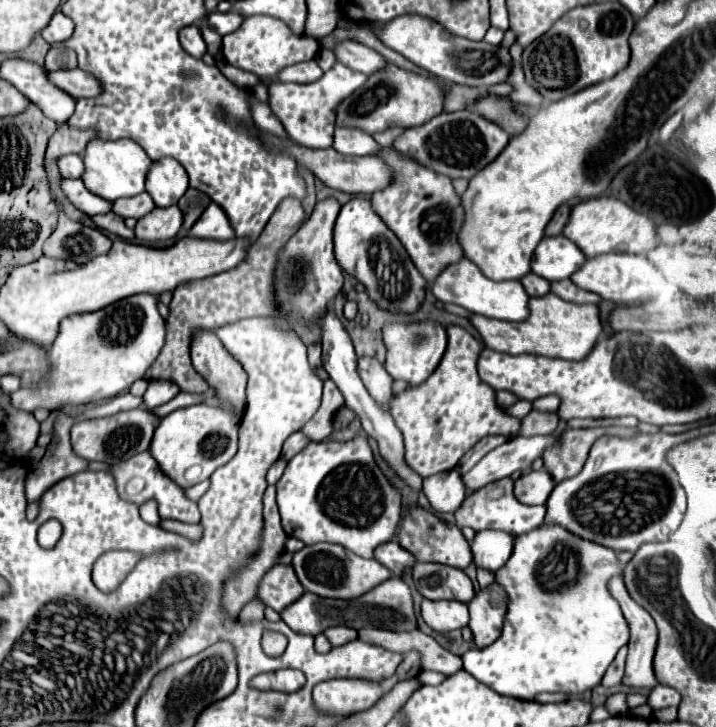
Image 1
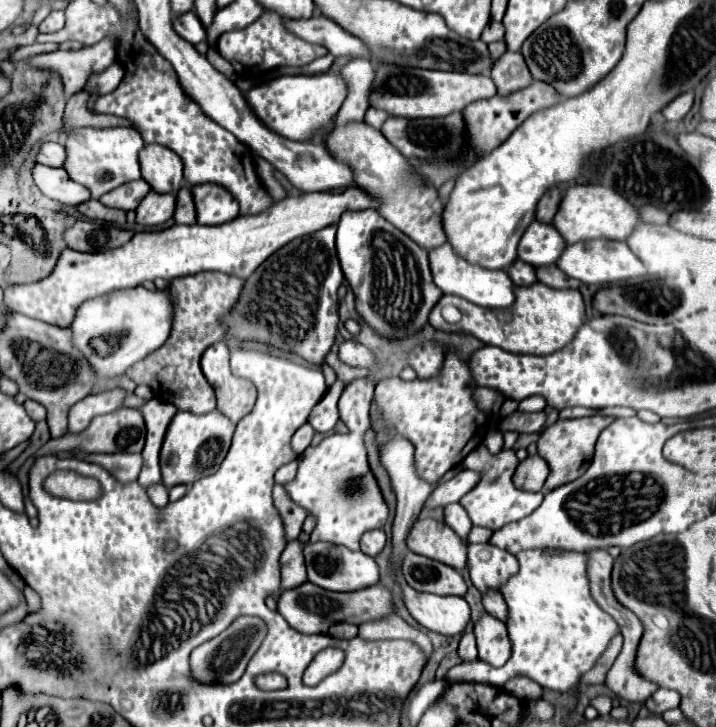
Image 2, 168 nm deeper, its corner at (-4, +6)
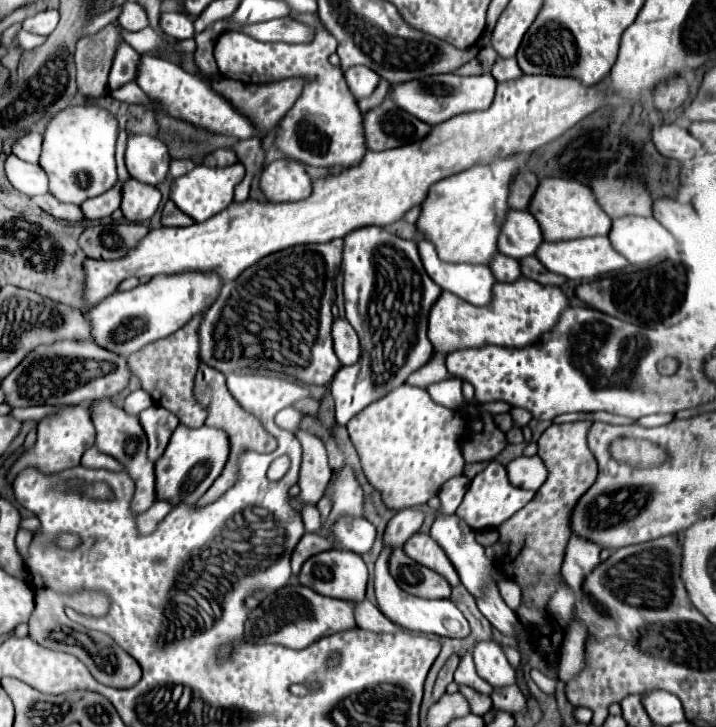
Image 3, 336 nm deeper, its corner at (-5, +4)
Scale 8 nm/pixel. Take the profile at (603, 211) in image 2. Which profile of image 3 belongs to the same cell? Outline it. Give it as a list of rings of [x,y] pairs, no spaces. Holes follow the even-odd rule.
[[[545,178],[539,182],[537,194],[533,196],[533,202],[529,206],[529,212],[537,218],[545,242],[561,242],[561,240],[575,240],[585,236],[607,236],[613,218],[601,210],[601,204],[597,202],[593,190],[577,180],[565,180],[565,178]]]

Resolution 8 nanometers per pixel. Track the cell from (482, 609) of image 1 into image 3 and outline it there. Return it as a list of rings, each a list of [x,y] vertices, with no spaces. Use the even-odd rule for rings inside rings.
[[[477,642],[473,650],[477,674],[491,686],[515,684],[515,670],[507,662],[507,656],[499,642]]]

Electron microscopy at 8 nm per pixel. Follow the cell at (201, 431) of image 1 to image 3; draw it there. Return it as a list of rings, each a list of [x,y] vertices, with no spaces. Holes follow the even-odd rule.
[[[177,426],[173,432],[163,456],[155,464],[155,478],[157,478],[157,500],[169,500],[173,506],[179,502],[195,504],[215,482],[219,472],[225,468],[229,458],[229,436],[221,428],[187,428]]]

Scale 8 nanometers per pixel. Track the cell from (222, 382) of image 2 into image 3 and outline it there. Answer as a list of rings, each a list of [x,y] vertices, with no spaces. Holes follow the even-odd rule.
[[[201,362],[199,370],[201,372],[197,372],[197,378],[195,378],[195,396],[205,408],[209,408],[209,416],[207,416],[205,424],[225,430],[229,434],[229,442],[231,442],[231,454],[229,454],[227,466],[221,472],[221,476],[213,482],[213,486],[207,490],[207,494],[203,494],[203,498],[199,500],[199,506],[201,506],[201,504],[207,504],[207,502],[213,502],[215,498],[219,498],[235,482],[235,478],[237,478],[235,462],[243,450],[249,448],[249,450],[257,450],[257,452],[273,452],[277,448],[277,440],[263,428],[263,424],[253,414],[249,414],[247,410],[241,410],[241,404],[229,394],[229,388],[225,386],[225,374],[221,374],[219,370],[213,370],[205,362]]]

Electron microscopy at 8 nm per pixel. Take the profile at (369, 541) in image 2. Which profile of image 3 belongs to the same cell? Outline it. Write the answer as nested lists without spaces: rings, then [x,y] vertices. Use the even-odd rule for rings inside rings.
[[[341,518],[333,526],[333,534],[343,544],[345,550],[365,554],[371,550],[375,536],[377,536],[377,530],[365,518]]]

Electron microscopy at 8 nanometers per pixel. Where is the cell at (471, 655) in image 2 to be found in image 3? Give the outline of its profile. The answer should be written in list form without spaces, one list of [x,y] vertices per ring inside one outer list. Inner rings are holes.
[[[467,652],[463,657],[461,657],[459,662],[459,668],[455,672],[455,682],[457,684],[465,684],[465,686],[471,686],[483,694],[491,694],[491,686],[479,676],[475,674],[475,664],[473,662],[473,656],[471,652]]]

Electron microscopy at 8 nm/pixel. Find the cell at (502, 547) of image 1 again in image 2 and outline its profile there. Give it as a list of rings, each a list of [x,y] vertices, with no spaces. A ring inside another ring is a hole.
[[[470,544],[468,570],[472,584],[484,596],[488,590],[500,590],[518,572],[518,560],[492,544]]]

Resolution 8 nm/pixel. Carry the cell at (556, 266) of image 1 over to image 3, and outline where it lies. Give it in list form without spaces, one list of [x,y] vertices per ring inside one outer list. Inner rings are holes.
[[[511,210],[499,236],[499,252],[515,260],[535,256],[543,244],[543,232],[531,212]]]

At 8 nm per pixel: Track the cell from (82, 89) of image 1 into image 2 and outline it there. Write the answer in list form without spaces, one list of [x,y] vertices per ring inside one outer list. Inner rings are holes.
[[[116,62],[108,70],[104,70],[102,74],[90,76],[90,80],[86,82],[86,88],[88,88],[88,92],[102,96],[102,94],[116,90],[118,84],[122,82],[122,78],[124,78],[124,66],[120,62]]]

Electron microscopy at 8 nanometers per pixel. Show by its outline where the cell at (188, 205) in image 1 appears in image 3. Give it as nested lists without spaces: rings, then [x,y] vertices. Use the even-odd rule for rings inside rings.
[[[171,200],[163,208],[161,222],[163,222],[163,226],[191,226],[191,224],[195,224],[195,220],[189,218],[185,212],[181,212],[175,206],[175,202],[171,202]]]

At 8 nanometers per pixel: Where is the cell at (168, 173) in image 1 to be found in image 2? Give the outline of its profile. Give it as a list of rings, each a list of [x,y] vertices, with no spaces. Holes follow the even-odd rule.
[[[146,144],[138,152],[142,178],[156,192],[178,192],[182,186],[182,160],[166,148],[158,144]]]

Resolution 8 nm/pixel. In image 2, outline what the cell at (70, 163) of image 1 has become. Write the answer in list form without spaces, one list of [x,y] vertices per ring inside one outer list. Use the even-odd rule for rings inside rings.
[[[42,142],[40,148],[38,148],[38,154],[36,154],[36,162],[40,164],[46,164],[46,166],[62,166],[64,164],[64,148],[62,144],[56,144],[56,142]]]

